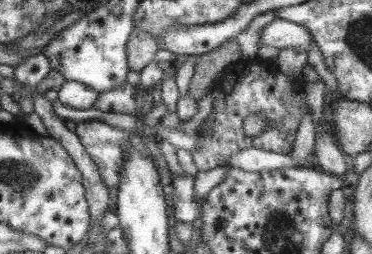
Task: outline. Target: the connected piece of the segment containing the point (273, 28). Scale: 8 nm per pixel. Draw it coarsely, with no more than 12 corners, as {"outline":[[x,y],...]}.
{"outline":[[275,18],[260,29],[258,45],[299,47],[307,54],[307,32]]}

